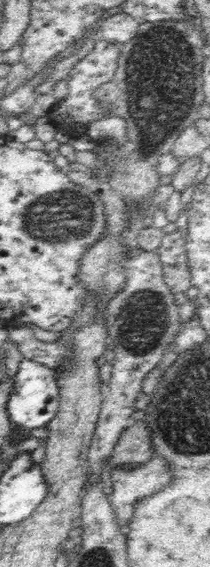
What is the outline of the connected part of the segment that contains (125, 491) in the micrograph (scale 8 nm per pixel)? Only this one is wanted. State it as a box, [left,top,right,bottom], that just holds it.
[109,455,170,531]

